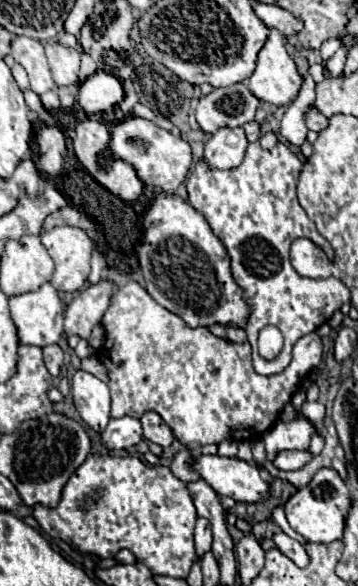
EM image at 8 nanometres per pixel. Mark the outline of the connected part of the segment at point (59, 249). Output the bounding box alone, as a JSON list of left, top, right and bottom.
[40,226,94,292]

